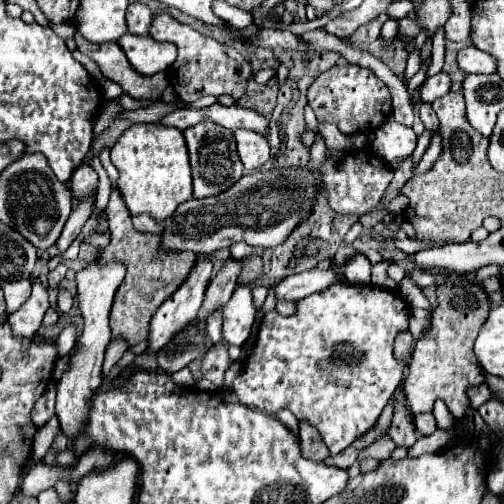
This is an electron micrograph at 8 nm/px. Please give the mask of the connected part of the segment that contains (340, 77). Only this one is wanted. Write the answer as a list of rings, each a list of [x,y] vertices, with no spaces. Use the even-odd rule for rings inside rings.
[[[339,63],[321,73],[309,87],[307,101],[319,123],[335,123],[345,135],[371,133],[391,115],[391,93],[387,85],[373,71],[351,63]]]

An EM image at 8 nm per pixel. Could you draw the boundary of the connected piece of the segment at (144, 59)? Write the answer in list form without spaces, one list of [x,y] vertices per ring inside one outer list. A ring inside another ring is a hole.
[[[125,33],[117,45],[125,51],[131,67],[141,75],[155,75],[159,71],[167,71],[177,57],[177,47],[173,43],[159,43],[147,37],[137,37]]]

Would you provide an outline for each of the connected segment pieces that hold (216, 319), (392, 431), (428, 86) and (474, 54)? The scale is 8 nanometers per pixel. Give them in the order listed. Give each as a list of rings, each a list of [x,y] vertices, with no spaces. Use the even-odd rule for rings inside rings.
[[[217,311],[217,313],[213,313],[209,319],[207,319],[207,333],[209,333],[209,337],[211,337],[211,341],[213,343],[219,343],[223,337],[221,337],[221,313]]]
[[[395,393],[397,397],[397,403],[395,403],[395,415],[393,415],[393,423],[389,427],[389,437],[393,439],[395,445],[399,447],[411,447],[415,441],[417,441],[417,435],[415,435],[415,425],[405,409],[405,395],[401,393]]]
[[[445,71],[433,75],[433,77],[425,77],[421,89],[419,89],[419,101],[425,103],[433,103],[435,99],[443,97],[447,91],[451,89],[451,79]]]
[[[465,47],[457,53],[457,65],[463,73],[495,73],[497,61],[489,53],[481,53],[477,47]]]

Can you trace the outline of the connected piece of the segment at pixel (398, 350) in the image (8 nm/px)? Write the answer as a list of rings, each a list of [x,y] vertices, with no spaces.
[[[401,333],[397,337],[397,341],[395,341],[395,355],[399,359],[403,359],[405,363],[409,363],[409,357],[411,357],[411,351],[413,351],[413,345],[411,343],[413,343],[411,333]]]

